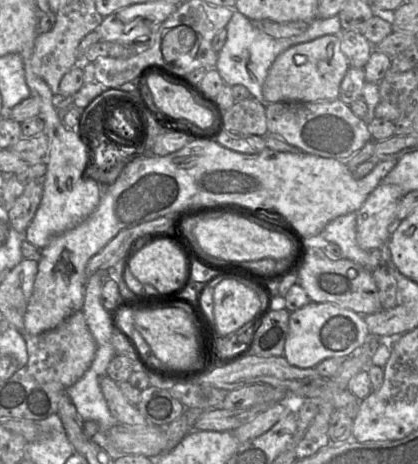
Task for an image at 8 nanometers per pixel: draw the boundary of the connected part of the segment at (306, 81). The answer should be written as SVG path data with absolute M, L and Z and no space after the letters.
M324 35L293 45L277 56L262 87L265 103L331 101L338 99L340 84L349 69L338 35Z

